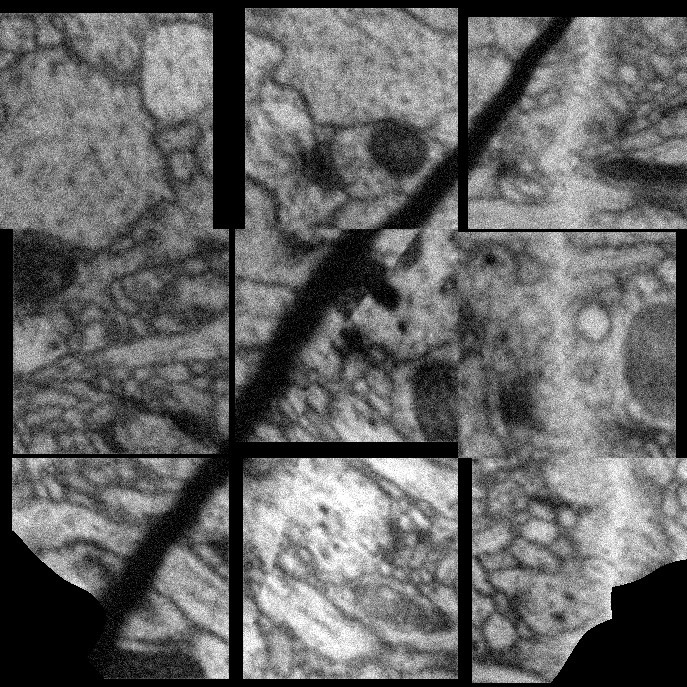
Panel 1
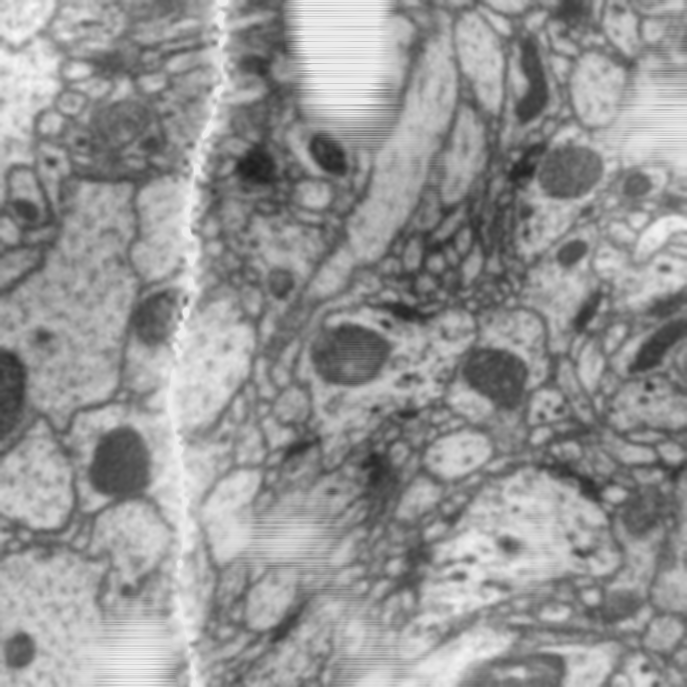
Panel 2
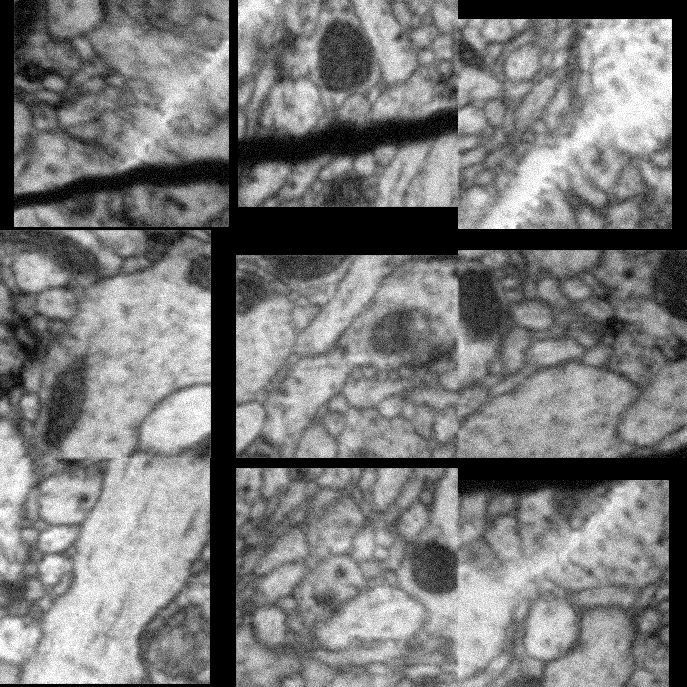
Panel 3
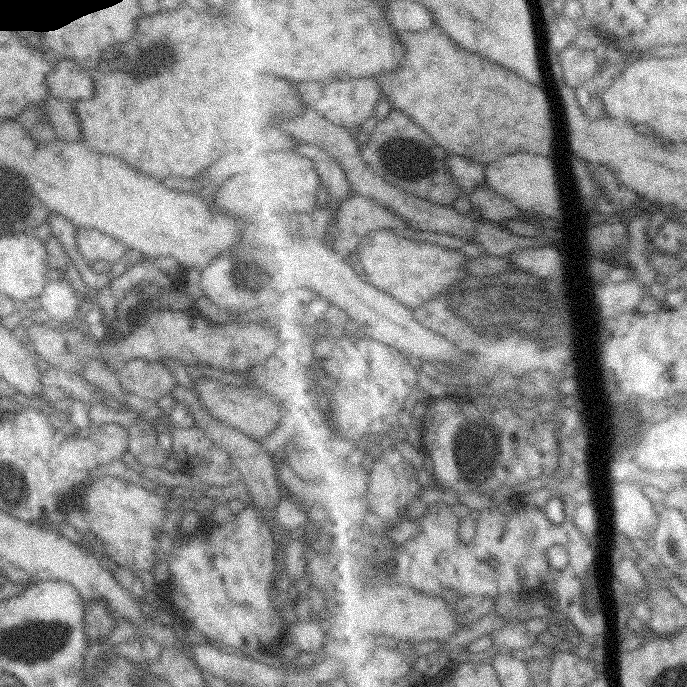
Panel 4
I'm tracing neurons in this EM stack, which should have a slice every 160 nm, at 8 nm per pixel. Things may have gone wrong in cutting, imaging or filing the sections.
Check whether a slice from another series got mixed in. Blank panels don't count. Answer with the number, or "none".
none

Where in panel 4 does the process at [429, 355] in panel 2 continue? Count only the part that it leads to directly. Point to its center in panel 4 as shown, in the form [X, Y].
[361, 386]

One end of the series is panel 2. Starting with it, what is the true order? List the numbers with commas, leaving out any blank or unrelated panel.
2, 1, 4, 3

